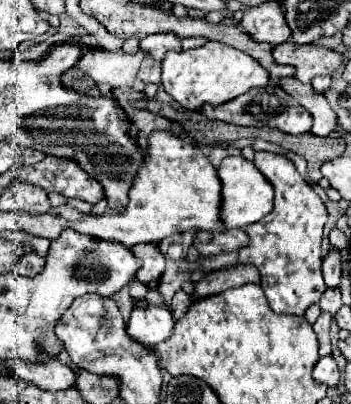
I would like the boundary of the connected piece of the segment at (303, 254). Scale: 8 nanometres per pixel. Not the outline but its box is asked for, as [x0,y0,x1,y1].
[201,151,327,315]

